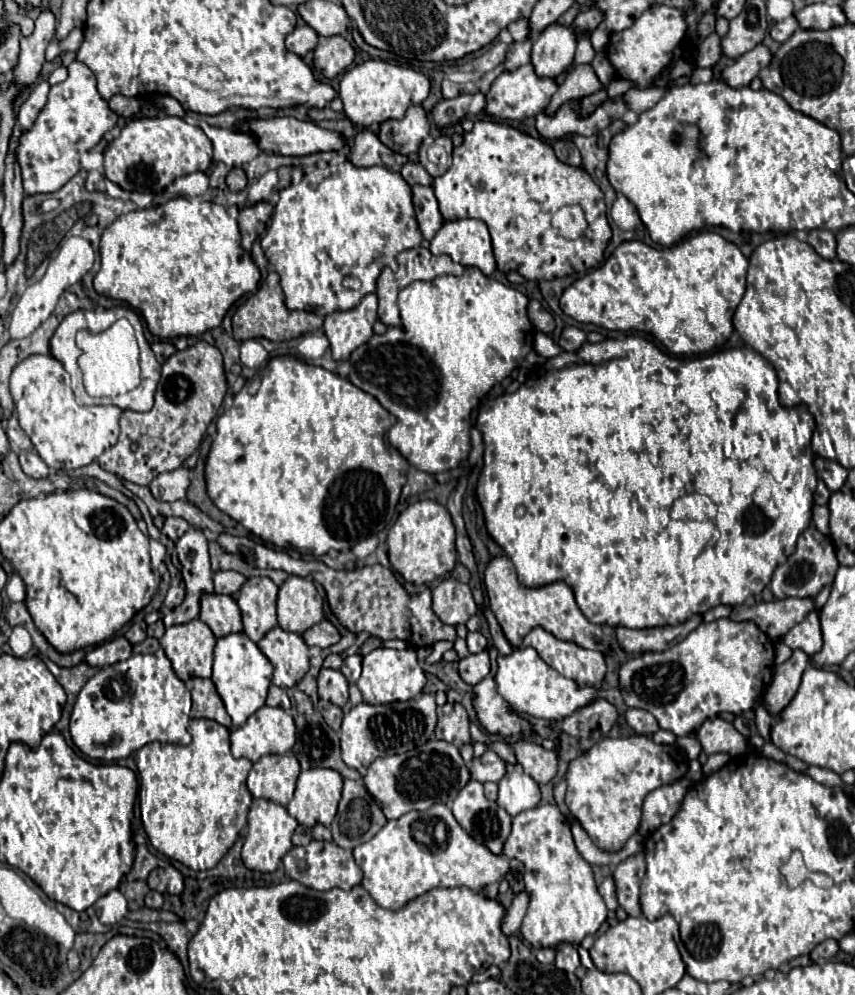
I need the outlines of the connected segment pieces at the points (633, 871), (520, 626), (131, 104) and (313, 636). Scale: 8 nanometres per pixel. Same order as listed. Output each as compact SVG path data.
M642 851L634 853L632 857L622 861L614 869L614 881L618 887L620 907L632 917L642 915L642 911L640 911L640 883L642 883L644 873L646 873L646 865L644 865Z
M498 557L498 559L490 561L490 565L488 565L488 569L484 573L484 585L486 585L488 599L490 599L490 609L494 611L496 619L504 631L504 637L508 639L508 643L514 649L522 645L522 639L526 637L526 633L530 633L534 627L542 627L562 641L574 641L578 647L584 647L590 651L600 651L602 655L610 655L614 635L608 633L602 625L590 623L582 615L582 611L578 609L578 605L574 601L574 593L566 583L556 581L556 583L542 585L536 589L524 587L516 579L516 569L514 569L512 561L508 557Z
M114 95L110 101L108 101L110 109L114 113L118 113L120 117L134 117L140 107L142 107L142 101L136 99L136 97L124 97L124 95Z
M326 619L322 623L314 625L310 631L306 631L302 637L304 637L304 641L310 647L316 645L316 647L322 647L322 649L326 649L326 647L330 647L330 645L334 645L334 643L340 641L338 629L330 621L326 621Z

